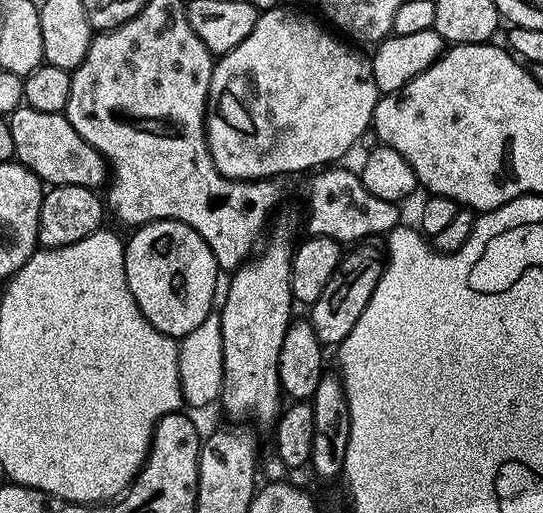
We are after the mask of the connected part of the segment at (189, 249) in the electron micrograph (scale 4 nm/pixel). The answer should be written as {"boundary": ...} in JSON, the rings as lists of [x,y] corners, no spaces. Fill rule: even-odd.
{"boundary":[[[157,219],[149,223],[144,223],[143,226],[138,228],[132,235],[135,236],[133,236],[131,240],[129,238],[126,240],[123,249],[123,256],[125,257],[125,277],[127,278],[129,289],[133,293],[133,297],[137,301],[137,305],[141,309],[141,313],[162,335],[168,337],[182,337],[188,335],[190,331],[197,329],[197,325],[201,325],[201,321],[205,321],[212,314],[211,302],[215,299],[215,282],[221,278],[219,266],[213,257],[213,253],[209,249],[209,245],[192,227],[184,223],[179,223],[175,219]]]}

